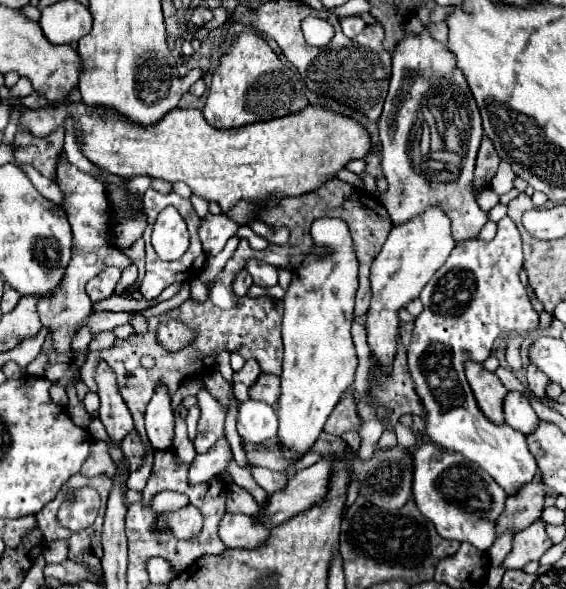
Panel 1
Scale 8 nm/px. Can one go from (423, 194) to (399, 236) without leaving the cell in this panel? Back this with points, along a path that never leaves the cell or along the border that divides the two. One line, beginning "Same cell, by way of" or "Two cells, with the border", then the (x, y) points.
Two cells, with the border (394, 225), (407, 223), (422, 211), (426, 211), (428, 207), (438, 206), (443, 208), (447, 213), (448, 219), (451, 219), (452, 237), (455, 242)

